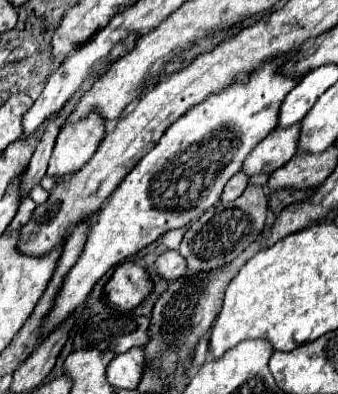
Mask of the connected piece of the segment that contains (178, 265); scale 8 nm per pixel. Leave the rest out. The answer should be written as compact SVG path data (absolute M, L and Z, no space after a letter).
M165 251L165 253L161 253L155 259L155 269L157 269L159 277L165 279L165 281L173 281L173 279L177 279L177 277L181 277L181 275L187 273L185 259L177 251Z

